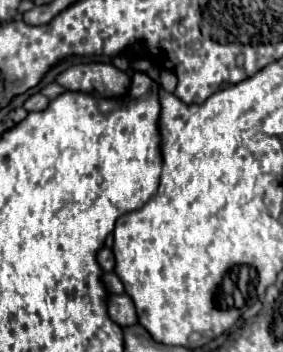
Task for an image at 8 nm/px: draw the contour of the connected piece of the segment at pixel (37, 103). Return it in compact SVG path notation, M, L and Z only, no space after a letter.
M33 94L33 96L29 96L29 98L25 100L23 108L25 108L27 112L31 112L31 110L45 110L45 108L47 108L47 102L49 102L49 98L45 98L43 94Z

